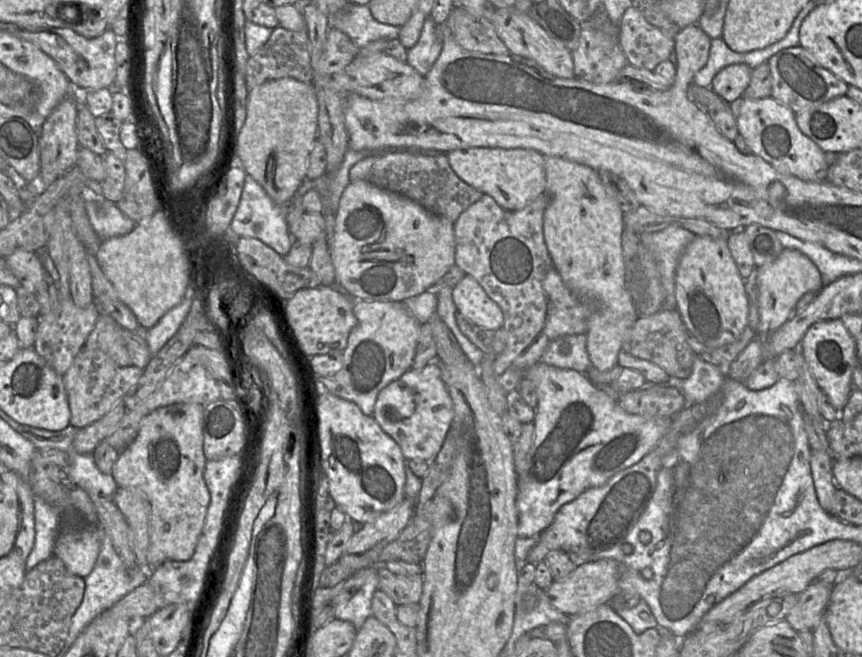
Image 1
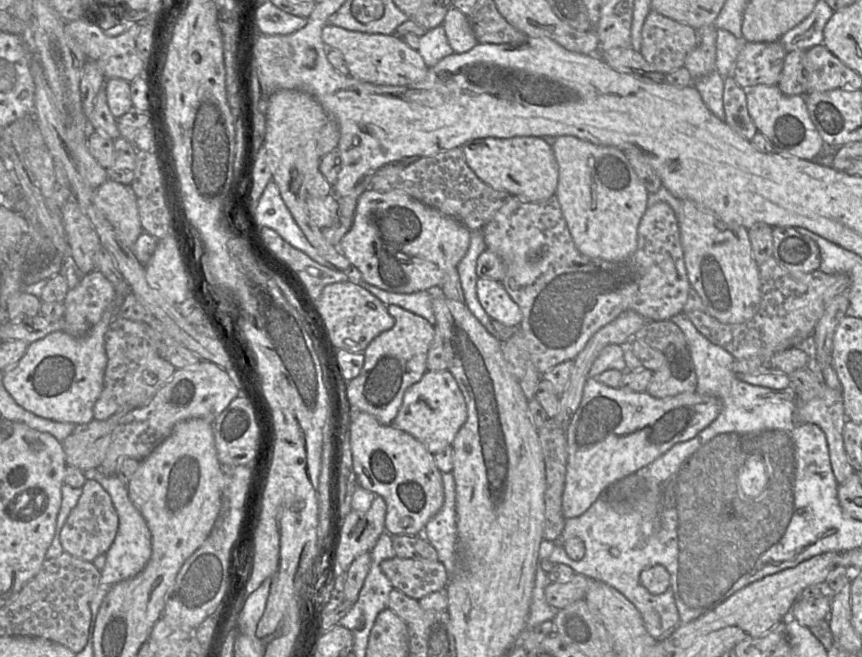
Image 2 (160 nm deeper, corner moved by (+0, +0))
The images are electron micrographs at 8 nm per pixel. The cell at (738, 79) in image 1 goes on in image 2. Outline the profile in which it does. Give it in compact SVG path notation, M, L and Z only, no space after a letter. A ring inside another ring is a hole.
M778 40L774 42L746 42L735 60L731 77L745 90L760 84L777 85L787 54L788 52Z

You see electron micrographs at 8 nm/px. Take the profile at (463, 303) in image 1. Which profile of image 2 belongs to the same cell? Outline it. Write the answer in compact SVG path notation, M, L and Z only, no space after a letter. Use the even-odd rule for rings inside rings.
M479 278L476 288L477 298L491 318L507 326L519 327L522 321L521 309L501 281Z

